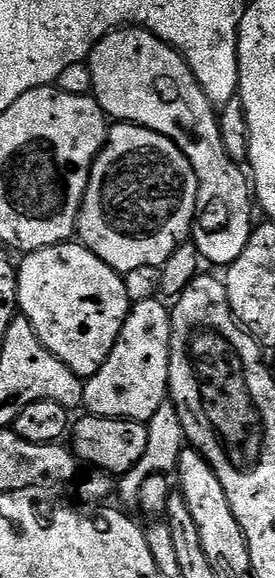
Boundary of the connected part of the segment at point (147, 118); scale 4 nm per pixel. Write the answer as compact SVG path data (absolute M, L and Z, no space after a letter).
M125 26L116 29L114 32L102 37L92 48L92 53L86 61L90 74L92 75L92 91L91 95L100 103L100 109L104 111L105 117L111 118L116 122L125 124L137 124L143 128L154 130L158 134L162 134L166 138L170 138L178 146L178 150L182 150L182 154L190 162L192 172L196 176L196 212L192 215L192 231L190 233L190 242L198 250L201 261L212 264L221 264L227 266L232 264L238 258L238 254L242 254L244 249L244 241L247 240L250 231L250 223L248 224L248 200L250 204L250 180L247 175L240 173L241 165L237 161L232 160L226 154L222 142L220 141L220 121L218 119L217 109L209 103L206 94L202 90L202 86L198 86L198 82L194 78L194 74L188 68L188 63L183 60L178 53L172 49L169 44L159 40L152 32L147 32L144 28L135 26Z

